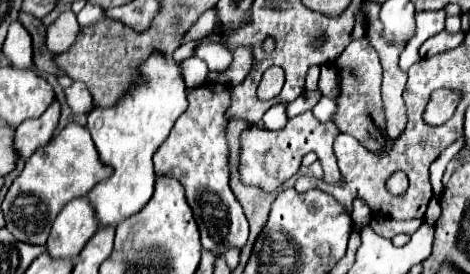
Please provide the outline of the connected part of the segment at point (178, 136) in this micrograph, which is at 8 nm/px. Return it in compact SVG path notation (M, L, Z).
M211 85L211 87L199 87L199 89L189 91L187 111L175 121L171 135L153 155L155 175L157 177L175 177L185 187L187 203L193 209L195 221L199 225L201 245L203 245L203 249L213 251L217 255L223 255L231 245L241 249L247 241L247 235L249 235L249 223L243 215L243 207L229 187L229 143L225 137L227 123L229 123L229 117L227 117L229 91L231 91L229 85Z

